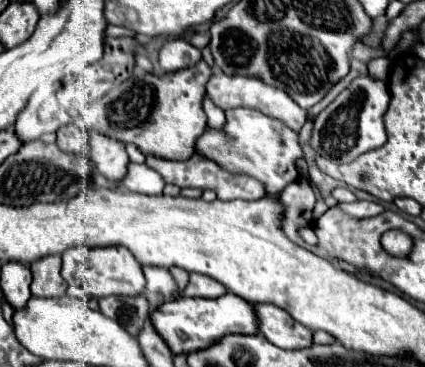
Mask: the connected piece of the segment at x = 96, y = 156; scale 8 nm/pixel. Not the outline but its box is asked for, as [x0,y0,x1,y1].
[91,133,131,185]

